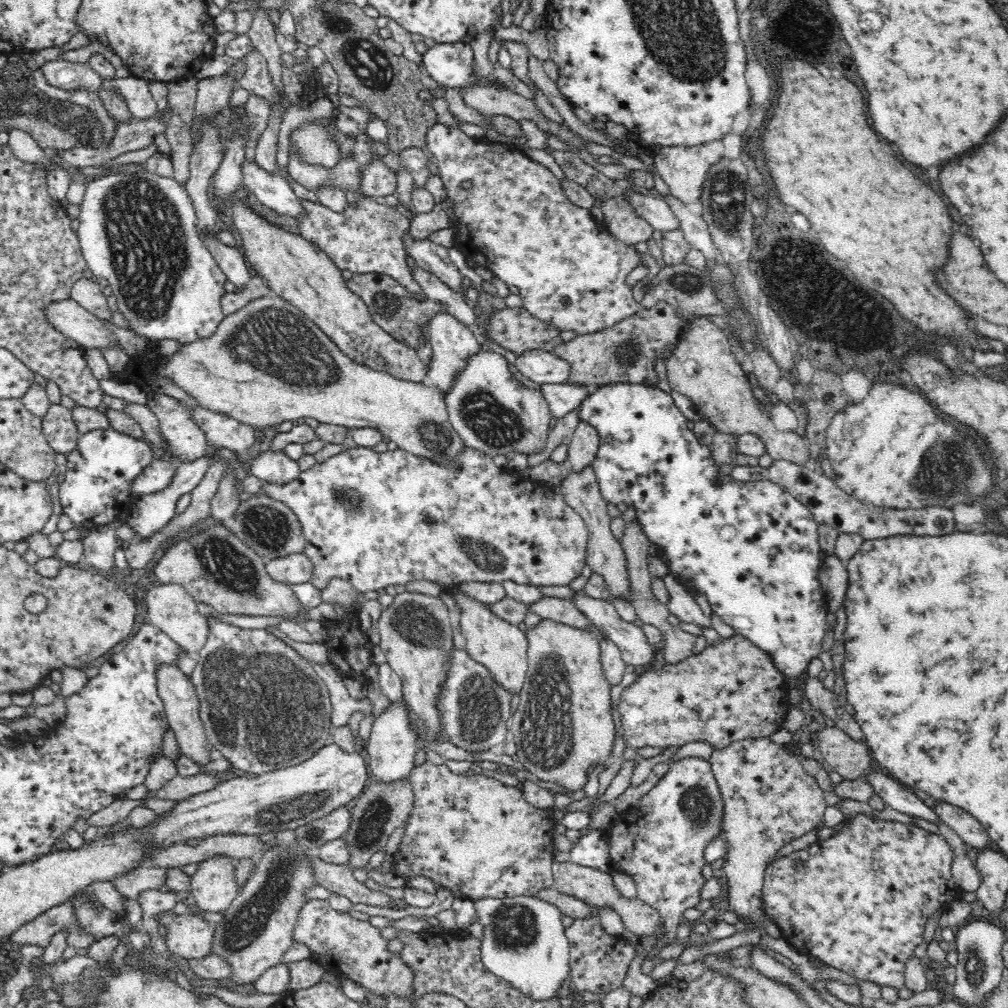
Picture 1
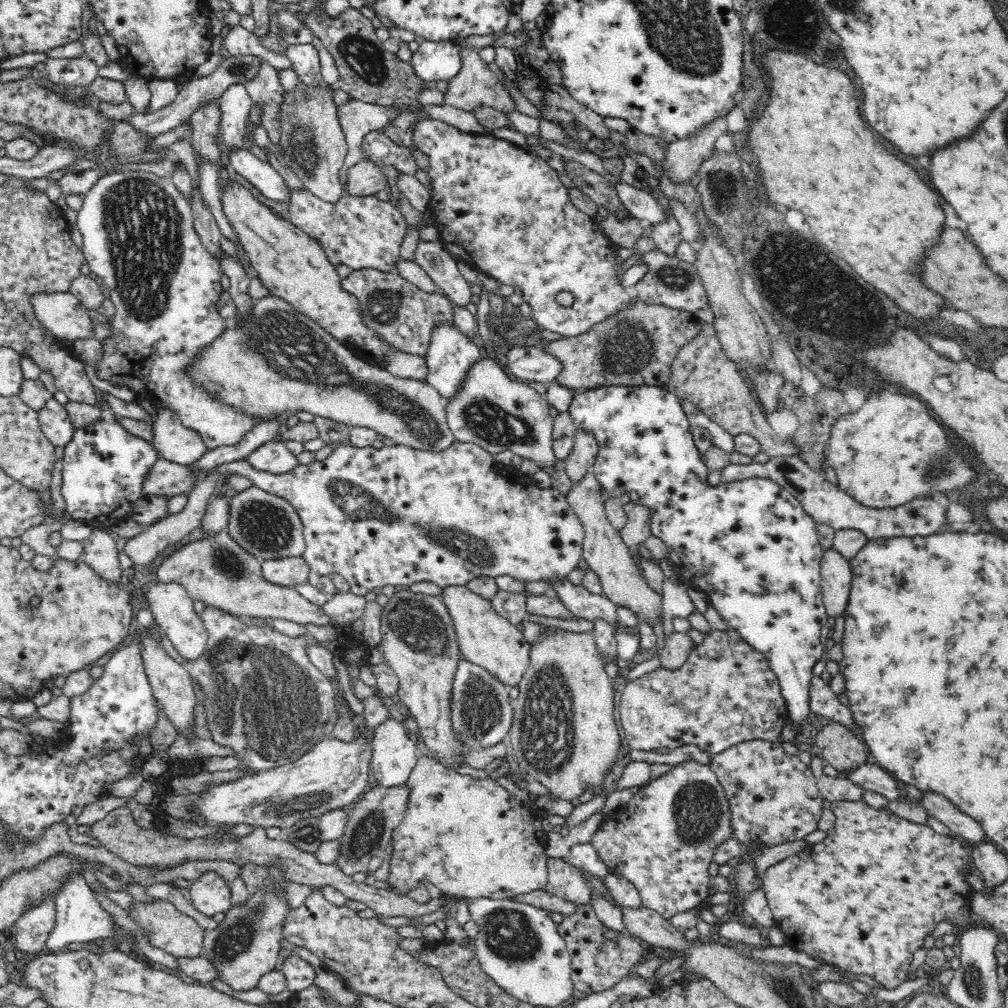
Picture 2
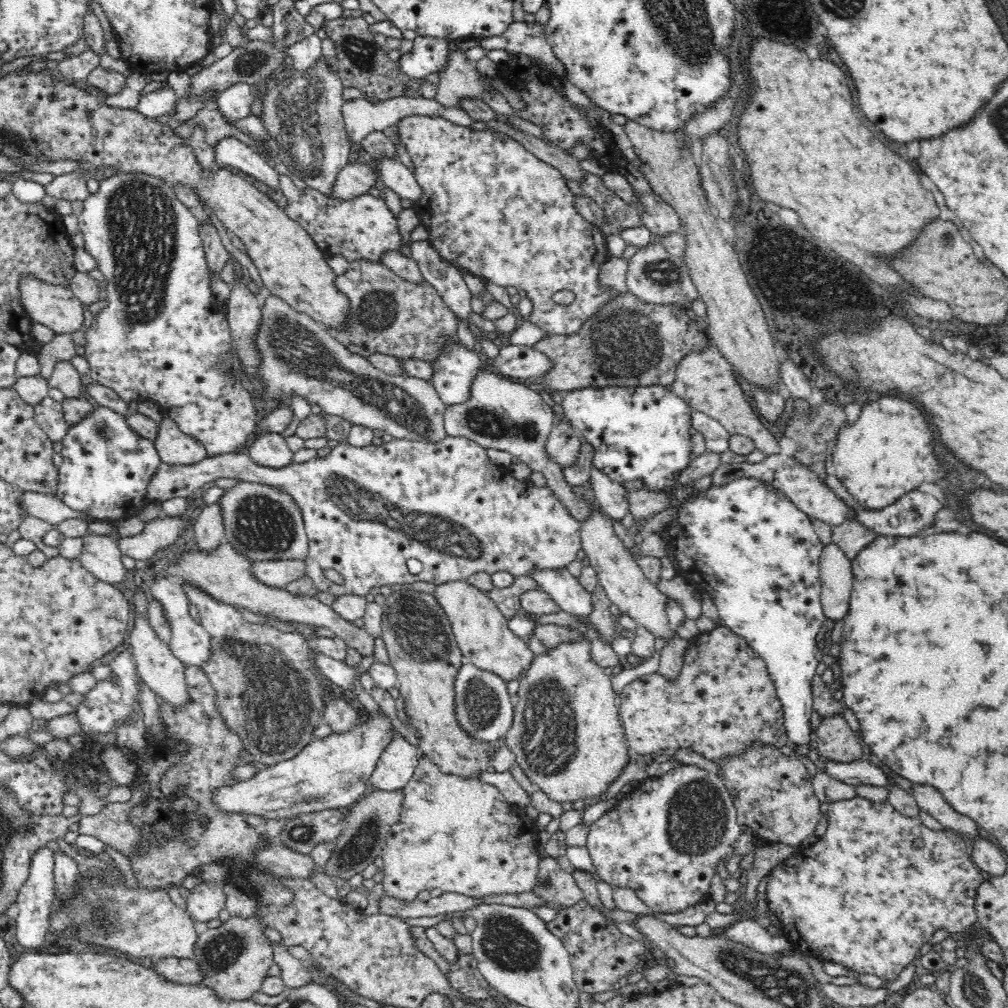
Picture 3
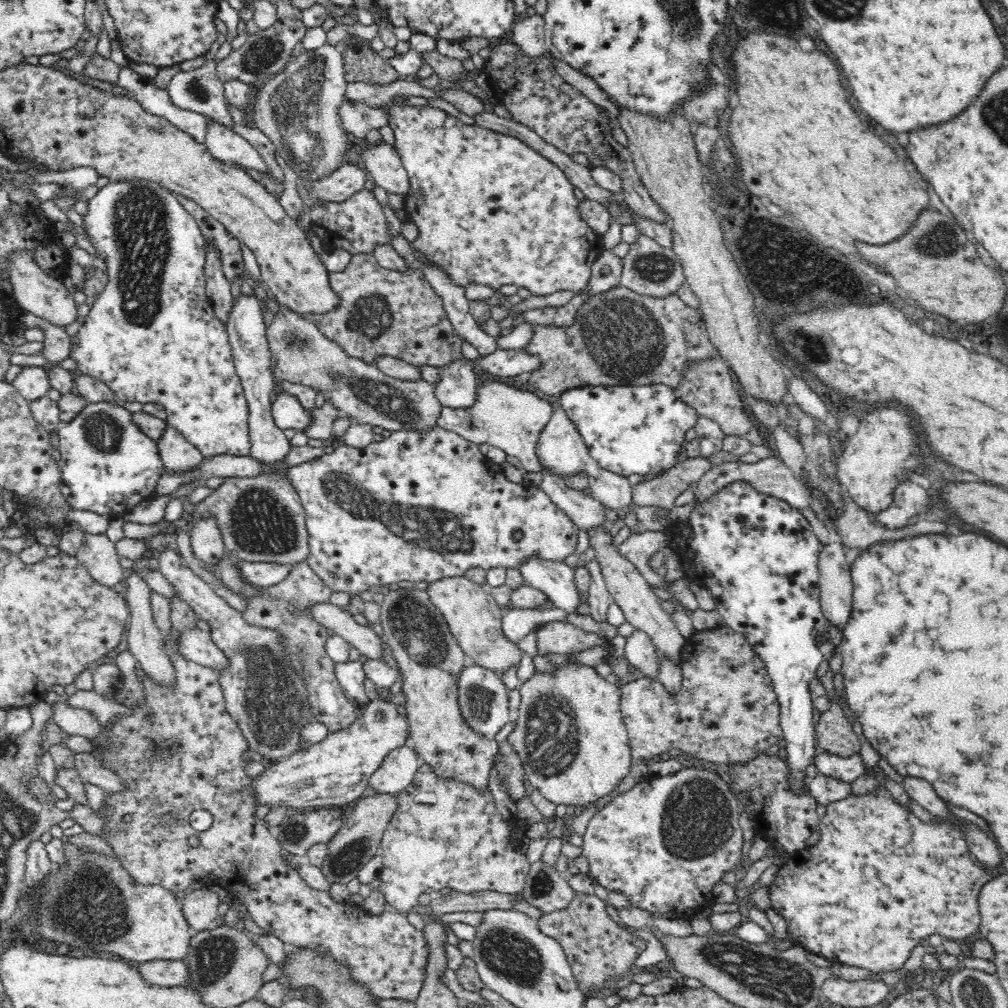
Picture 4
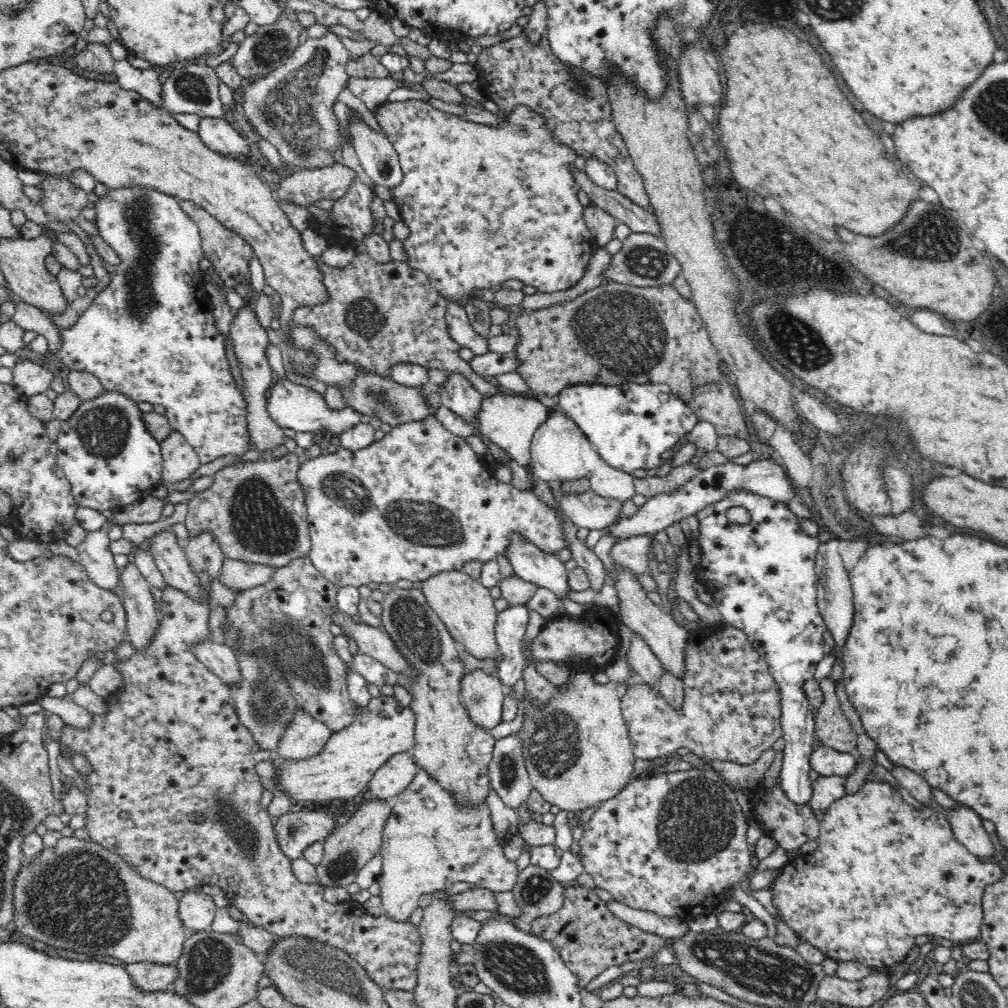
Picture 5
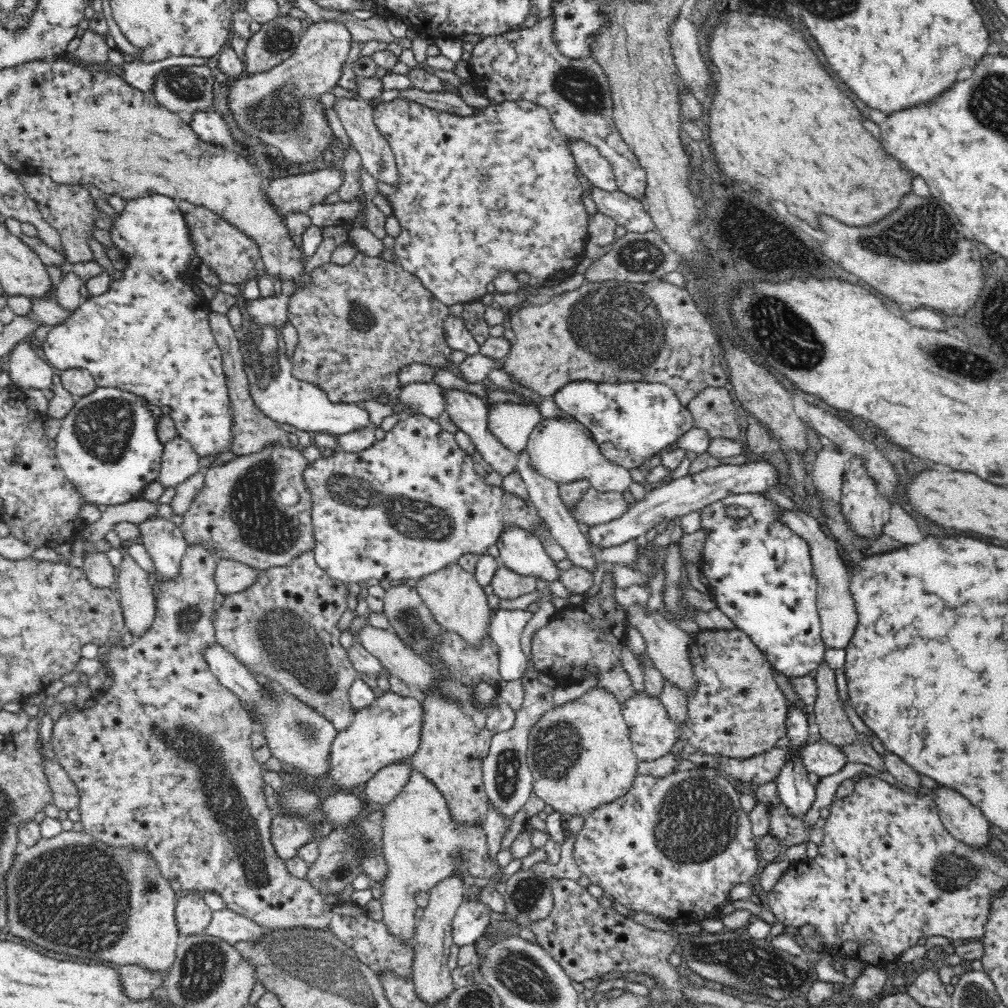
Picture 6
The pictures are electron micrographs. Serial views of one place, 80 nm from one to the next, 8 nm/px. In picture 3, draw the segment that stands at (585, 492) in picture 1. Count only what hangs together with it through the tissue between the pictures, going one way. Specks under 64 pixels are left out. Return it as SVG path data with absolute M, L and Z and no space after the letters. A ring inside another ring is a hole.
M584 495L576 497L580 501L584 501L586 507L588 507L588 516L579 521L581 526L581 549L588 558L589 566L596 571L599 584L604 589L604 594L610 599L610 602L618 606L618 610L634 618L638 625L646 628L651 634L654 634L654 637L665 638L667 642L670 641L676 633L671 630L668 617L666 617L665 594L660 592L658 587L646 578L640 565L616 535L612 520L602 514L600 506L594 505Z

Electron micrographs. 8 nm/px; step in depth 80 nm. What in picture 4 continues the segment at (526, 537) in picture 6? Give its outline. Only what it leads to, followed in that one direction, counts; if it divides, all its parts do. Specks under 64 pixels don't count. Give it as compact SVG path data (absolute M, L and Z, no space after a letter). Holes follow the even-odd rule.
M527 559L518 568L526 584L541 590L551 600L554 608L566 614L577 612L583 595L575 583L574 569L564 563L542 559Z

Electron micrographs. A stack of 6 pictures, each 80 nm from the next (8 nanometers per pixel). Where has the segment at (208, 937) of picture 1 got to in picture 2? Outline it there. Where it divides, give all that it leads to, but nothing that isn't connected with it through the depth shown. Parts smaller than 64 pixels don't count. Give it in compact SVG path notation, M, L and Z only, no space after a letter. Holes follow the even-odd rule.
M158 900L154 904L137 902L129 914L132 916L132 920L135 920L144 928L146 938L149 938L152 946L162 948L162 950L166 950L168 954L172 954L172 956L176 956L178 959L201 956L207 930L200 926L194 918L176 910L174 904L169 901Z

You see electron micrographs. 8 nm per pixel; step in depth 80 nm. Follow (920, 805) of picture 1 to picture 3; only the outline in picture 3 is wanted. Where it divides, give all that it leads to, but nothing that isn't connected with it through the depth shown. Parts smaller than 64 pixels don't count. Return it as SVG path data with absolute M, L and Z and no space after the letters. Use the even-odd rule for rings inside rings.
M860 759L852 764L837 764L834 761L823 760L826 763L826 773L834 778L854 786L866 785L890 791L893 782L888 780L879 764Z

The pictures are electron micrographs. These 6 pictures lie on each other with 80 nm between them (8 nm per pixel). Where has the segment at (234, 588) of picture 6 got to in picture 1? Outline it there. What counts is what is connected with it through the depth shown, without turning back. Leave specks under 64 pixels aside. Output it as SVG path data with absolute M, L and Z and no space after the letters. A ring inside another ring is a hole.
M304 552L271 559L265 567L274 580L288 582L291 587L310 582L313 575L313 564Z

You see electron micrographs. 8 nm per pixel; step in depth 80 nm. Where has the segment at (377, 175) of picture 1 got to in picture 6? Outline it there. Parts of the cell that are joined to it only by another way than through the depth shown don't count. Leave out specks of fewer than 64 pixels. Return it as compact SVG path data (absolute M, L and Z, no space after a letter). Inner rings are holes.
M338 167L322 168L309 173L290 175L270 182L267 197L278 213L306 213L326 196L338 192L346 182L346 171Z

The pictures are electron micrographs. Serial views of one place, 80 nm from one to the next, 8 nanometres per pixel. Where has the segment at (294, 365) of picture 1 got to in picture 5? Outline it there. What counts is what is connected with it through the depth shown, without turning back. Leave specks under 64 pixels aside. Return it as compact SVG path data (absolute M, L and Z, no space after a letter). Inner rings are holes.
M291 320L288 322L287 332L282 331L280 338L283 343L294 348L295 352L306 351L306 353L314 355L314 364L310 364L308 372L293 370L293 364L291 364L290 359L290 372L293 375L322 382L327 388L338 387L342 397L344 397L344 406L358 411L365 422L376 418L380 420L381 424L388 424L392 428L396 428L395 426L401 424L423 421L430 415L435 414L436 408L433 408L427 402L427 395L424 394L422 386L404 386L403 384L398 384L390 377L363 370L363 368L359 368L353 362L340 362L335 357L335 348L324 342L324 339L309 326L300 326Z

